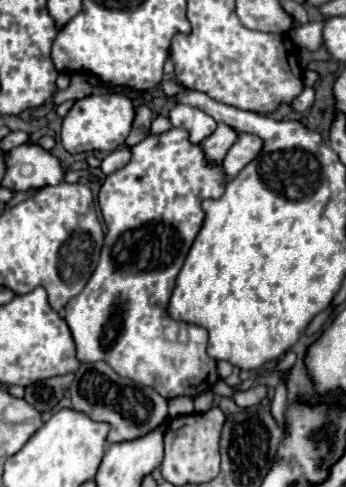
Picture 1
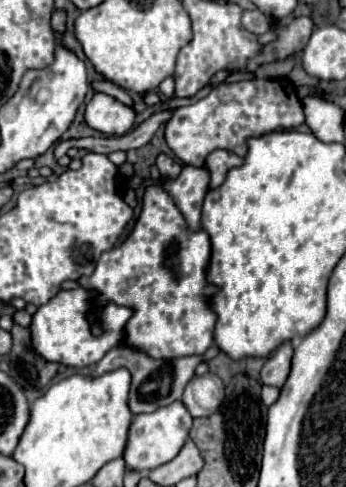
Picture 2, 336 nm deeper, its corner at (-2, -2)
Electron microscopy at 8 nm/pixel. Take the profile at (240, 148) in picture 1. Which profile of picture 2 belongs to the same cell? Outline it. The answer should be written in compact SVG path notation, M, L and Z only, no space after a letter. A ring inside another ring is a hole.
M212 151L206 161L204 161L204 167L210 175L210 189L218 187L222 183L222 179L226 179L226 171L230 171L232 167L240 167L244 163L242 157L230 153L230 151Z

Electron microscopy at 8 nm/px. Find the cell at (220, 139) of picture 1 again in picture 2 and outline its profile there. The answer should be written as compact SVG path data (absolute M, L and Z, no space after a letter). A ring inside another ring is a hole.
M184 167L178 179L162 181L160 185L170 193L174 205L184 215L188 229L198 231L202 201L208 191L208 171L204 167Z

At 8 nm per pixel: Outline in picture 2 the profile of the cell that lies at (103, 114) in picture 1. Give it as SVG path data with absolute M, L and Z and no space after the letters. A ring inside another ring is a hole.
M94 93L90 103L86 105L86 123L106 135L124 135L132 129L136 119L134 107L120 103L118 99Z

